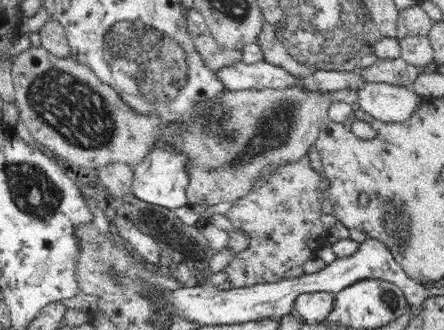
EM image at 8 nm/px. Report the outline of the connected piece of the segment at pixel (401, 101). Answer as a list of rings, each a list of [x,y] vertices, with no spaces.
[[[367,81],[362,82],[356,95],[359,108],[382,123],[399,123],[410,118],[422,98],[410,87]]]

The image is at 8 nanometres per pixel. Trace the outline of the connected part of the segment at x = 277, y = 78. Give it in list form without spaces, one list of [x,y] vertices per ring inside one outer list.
[[[241,60],[228,66],[222,66],[214,71],[228,90],[254,88],[282,88],[284,86],[308,87],[309,81],[290,75],[284,69],[266,61],[254,64],[244,64]]]

